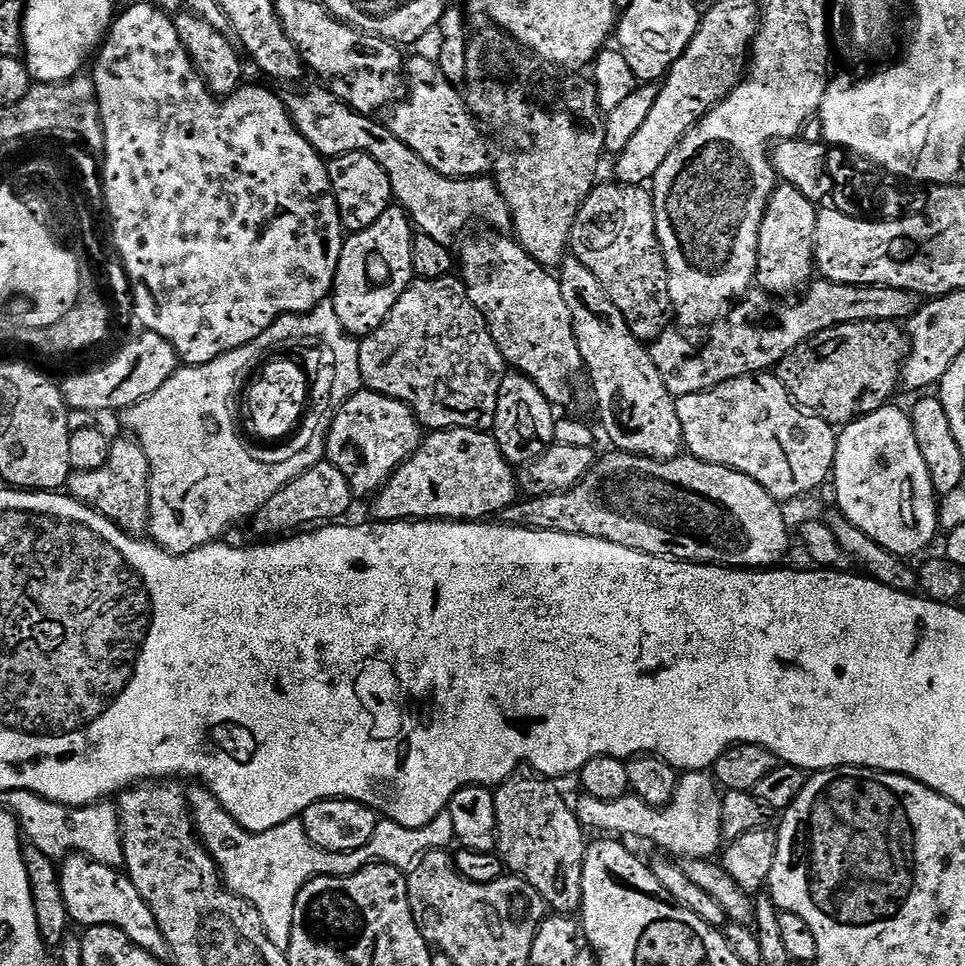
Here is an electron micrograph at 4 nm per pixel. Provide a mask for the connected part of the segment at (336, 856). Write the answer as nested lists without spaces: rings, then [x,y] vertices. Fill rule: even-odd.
[[[189,787],[187,793],[188,811],[192,814],[192,823],[196,825],[196,835],[219,866],[228,891],[241,896],[258,910],[270,942],[282,949],[287,949],[290,942],[294,902],[306,881],[316,876],[349,876],[374,863],[408,870],[425,852],[447,849],[447,844],[451,845],[456,839],[454,822],[450,822],[450,814],[445,810],[434,818],[434,822],[421,828],[398,826],[392,820],[381,819],[366,846],[353,852],[327,852],[315,848],[310,838],[306,838],[303,819],[282,822],[282,826],[274,826],[274,830],[247,832],[242,825],[234,822],[234,818],[230,818],[210,789],[195,787]]]

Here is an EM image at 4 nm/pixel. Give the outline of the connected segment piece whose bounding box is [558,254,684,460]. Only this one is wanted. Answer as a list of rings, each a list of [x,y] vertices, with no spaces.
[[[567,255],[560,263],[558,279],[562,286],[562,298],[570,310],[570,318],[574,326],[574,338],[578,342],[580,357],[584,363],[583,371],[592,379],[592,392],[596,395],[596,408],[600,411],[600,424],[608,435],[613,449],[629,452],[631,456],[645,456],[651,460],[672,460],[681,455],[684,448],[682,422],[678,422],[676,400],[666,390],[666,382],[662,382],[662,374],[658,374],[658,366],[654,366],[652,353],[630,330],[626,318],[622,318],[622,310],[610,302],[606,290],[602,290],[602,282],[582,266],[582,262],[574,255]]]

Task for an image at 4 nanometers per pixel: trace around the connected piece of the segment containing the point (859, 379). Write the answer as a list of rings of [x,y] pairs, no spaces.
[[[854,322],[819,332],[807,344],[799,344],[793,352],[780,359],[774,372],[780,377],[782,386],[788,388],[793,400],[805,412],[822,418],[827,424],[843,426],[861,416],[877,412],[891,401],[888,399],[895,394],[896,387],[901,387],[900,371],[904,369],[904,358],[907,355],[908,338],[899,323]]]

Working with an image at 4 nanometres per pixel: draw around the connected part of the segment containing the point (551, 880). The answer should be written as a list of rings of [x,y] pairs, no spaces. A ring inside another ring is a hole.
[[[539,775],[509,778],[494,792],[496,815],[496,847],[504,867],[511,875],[521,876],[533,893],[549,904],[556,914],[576,914],[582,902],[582,862],[586,847],[586,829],[578,822],[573,805],[564,801],[564,796],[555,788],[553,781]]]

